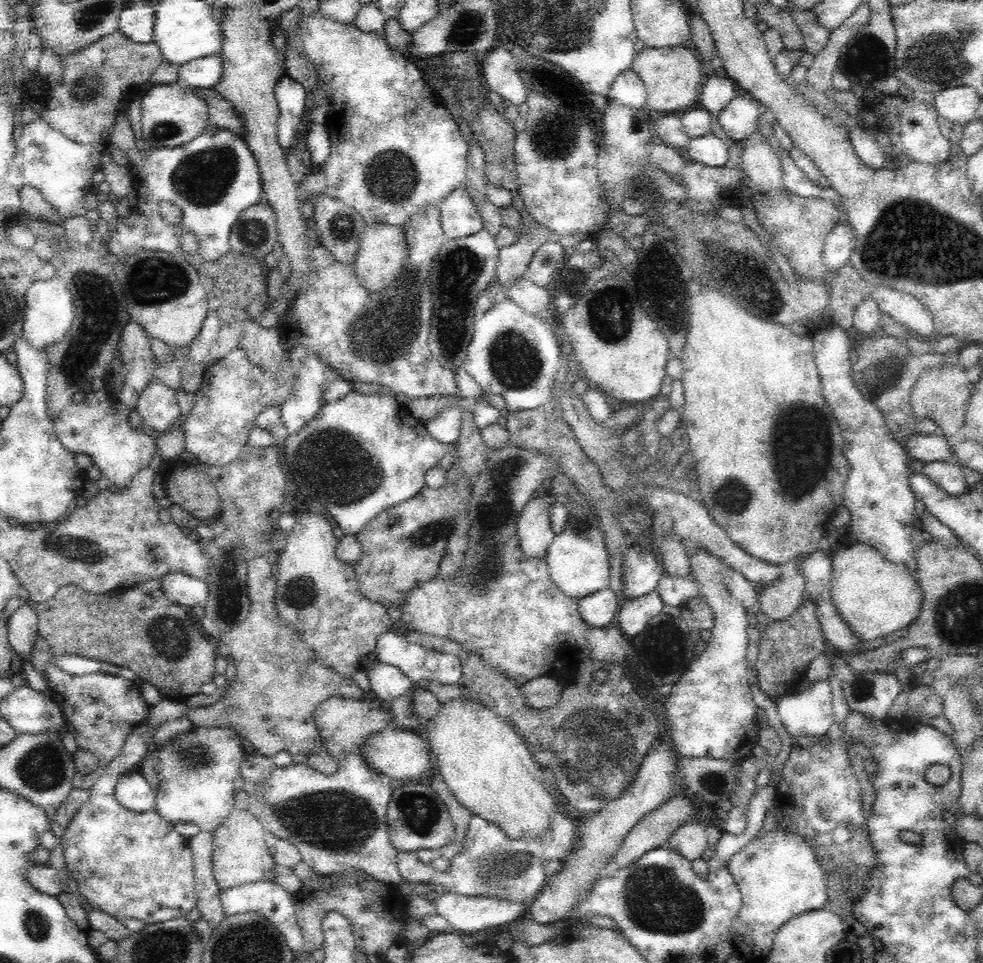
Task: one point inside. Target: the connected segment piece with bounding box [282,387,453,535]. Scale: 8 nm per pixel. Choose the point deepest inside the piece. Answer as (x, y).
(366, 453)

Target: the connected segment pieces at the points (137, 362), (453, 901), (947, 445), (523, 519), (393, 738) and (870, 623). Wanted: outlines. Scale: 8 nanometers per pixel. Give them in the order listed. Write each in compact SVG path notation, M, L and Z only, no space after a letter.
M128 322L124 326L119 347L118 354L121 355L123 366L126 367L119 399L128 410L133 410L138 406L140 393L156 380L153 371L156 360L152 352L152 341L140 324Z
M453 893L442 894L435 900L435 914L448 920L449 930L453 932L478 932L478 930L486 930L491 926L512 924L516 920L521 920L527 908L526 902L512 902L486 896L454 895Z
M941 431L932 434L916 432L911 434L903 444L909 456L927 463L950 462L949 458L953 453L950 439Z
M543 493L530 498L518 517L517 535L522 553L528 558L545 558L553 538L557 535L552 530L550 507L542 499Z
M386 728L368 736L361 746L360 754L375 772L388 776L391 780L418 780L424 772L431 770L429 746L413 730Z
M864 542L840 548L831 557L833 568L830 594L839 615L860 640L886 637L905 628L919 614L923 590L914 571L906 564L890 562Z

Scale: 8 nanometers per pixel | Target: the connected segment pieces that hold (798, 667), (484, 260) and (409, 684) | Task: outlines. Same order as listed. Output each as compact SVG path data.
M806 599L784 620L770 620L759 638L759 653L754 664L760 690L774 702L794 692L805 679L810 662L827 650L826 643L814 601Z
M482 228L475 235L446 239L434 256L429 279L433 306L427 346L435 360L445 369L455 371L466 360L474 334L474 322L479 317L477 299L494 283L499 250L495 236Z
M381 663L372 664L367 670L370 689L381 702L388 703L412 690L414 683L398 667Z

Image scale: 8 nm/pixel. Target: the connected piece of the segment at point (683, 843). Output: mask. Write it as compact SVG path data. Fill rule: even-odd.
M698 820L688 822L680 830L676 830L665 846L675 850L689 861L696 860L709 847L706 831L706 826Z

